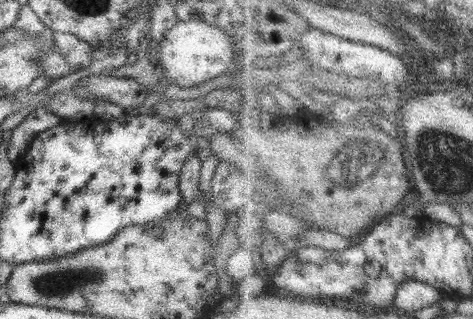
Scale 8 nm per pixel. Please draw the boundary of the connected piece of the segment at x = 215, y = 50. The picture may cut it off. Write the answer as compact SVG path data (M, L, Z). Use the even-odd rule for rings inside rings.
M192 18L179 21L164 34L161 44L157 47L159 69L167 80L181 88L192 88L196 85L209 83L214 77L236 69L234 60L240 59L231 40L223 29L207 24L202 19Z

